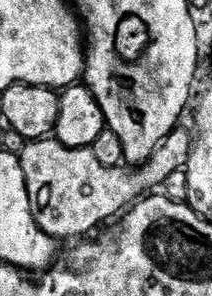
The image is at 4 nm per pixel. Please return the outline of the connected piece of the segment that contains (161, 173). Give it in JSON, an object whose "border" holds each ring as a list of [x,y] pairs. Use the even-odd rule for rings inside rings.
{"border":[[[179,127],[172,130],[168,139],[164,139],[160,143],[160,147],[156,147],[156,151],[151,155],[150,160],[143,165],[137,167],[104,167],[96,159],[91,148],[73,149],[62,145],[57,139],[27,140],[24,151],[20,155],[20,160],[24,167],[24,183],[28,187],[28,199],[32,203],[36,223],[48,236],[55,239],[82,236],[82,238],[85,238],[90,235],[85,235],[85,233],[100,228],[105,221],[112,220],[114,216],[117,218],[123,211],[129,210],[130,206],[139,199],[161,190],[158,188],[169,177],[174,177],[177,173],[179,176],[186,168],[193,142],[191,130]]]}

